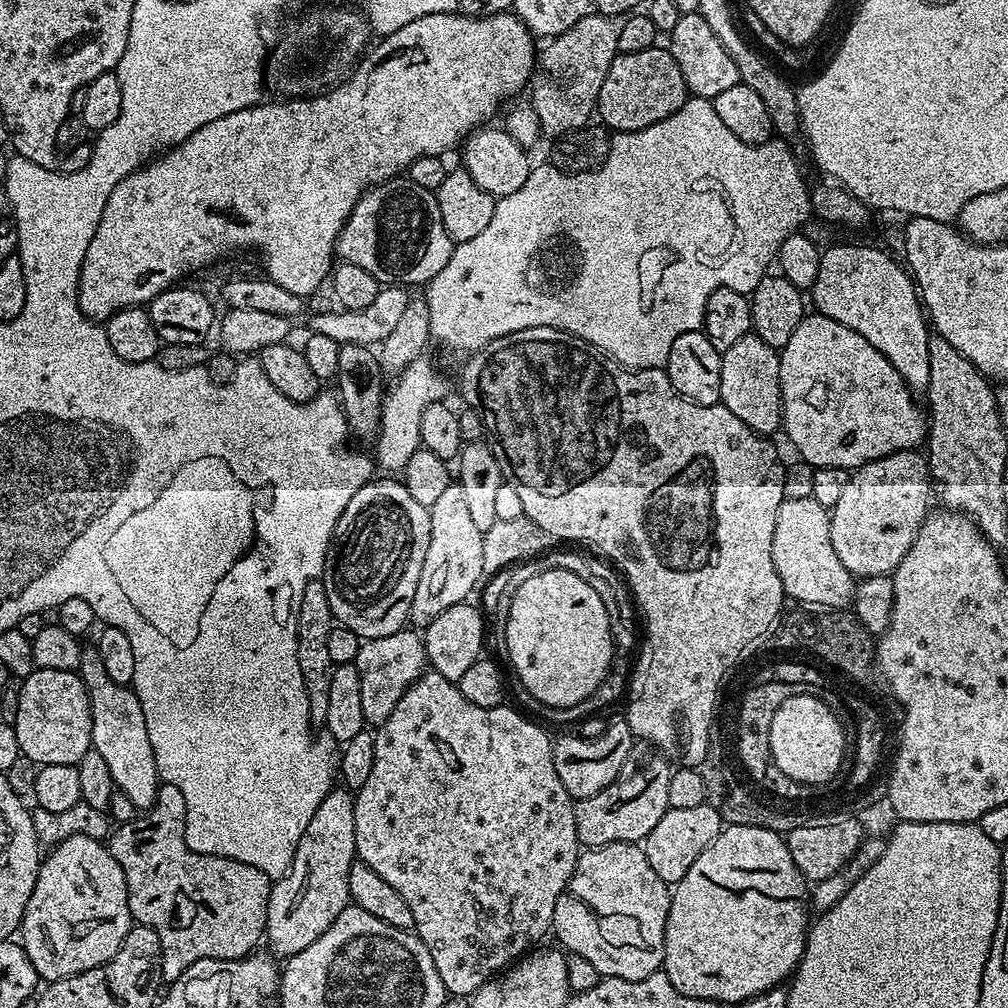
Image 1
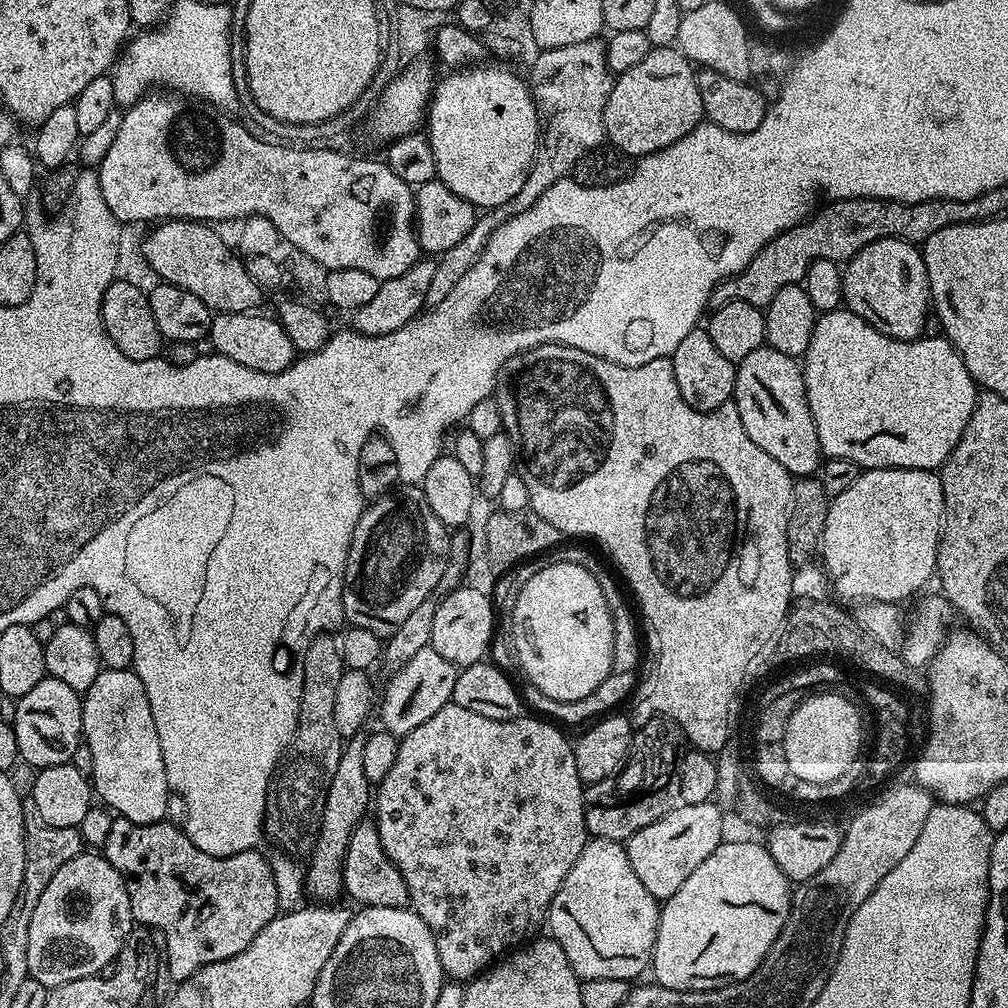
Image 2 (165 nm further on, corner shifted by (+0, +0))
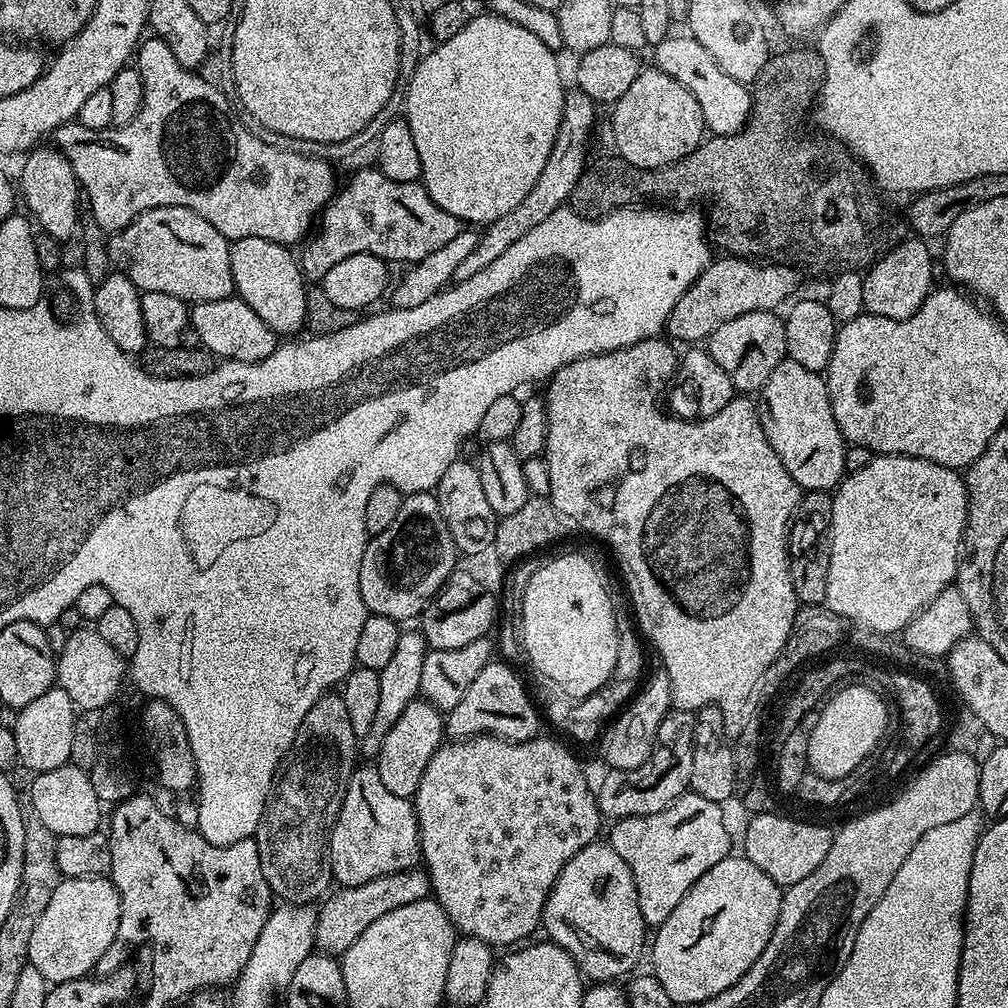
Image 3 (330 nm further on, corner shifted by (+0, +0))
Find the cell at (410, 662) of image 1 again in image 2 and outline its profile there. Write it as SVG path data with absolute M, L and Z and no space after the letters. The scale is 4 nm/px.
M431 646L418 650L418 654L410 658L410 662L389 675L392 677L384 692L382 688L382 695L378 700L378 716L380 712L380 720L384 723L381 724L383 731L403 738L410 734L410 730L422 726L422 722L434 718L434 714L438 714L438 710L442 710L442 706L449 704L452 699L457 671L457 665L446 662L446 658L442 658L442 654L438 654L438 650Z

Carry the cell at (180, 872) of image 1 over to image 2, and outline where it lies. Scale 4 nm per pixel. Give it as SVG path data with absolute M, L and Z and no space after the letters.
M113 819L109 837L106 838L106 842L102 847L102 854L110 862L110 866L114 866L114 870L118 870L118 874L122 874L122 878L126 882L126 890L130 894L133 921L137 925L147 926L157 933L160 931L164 935L164 948L168 951L168 972L173 976L173 981L179 982L190 979L198 969L205 968L208 964L222 962L230 959L231 956L242 954L250 946L250 942L254 942L254 938L260 933L262 926L266 926L266 922L270 922L278 914L280 903L278 902L278 890L274 886L272 864L270 860L263 856L263 851L253 850L251 852L230 854L229 856L211 856L202 850L198 850L194 846L194 842L190 842L190 838L184 833L183 827L176 825L175 828L174 825L168 823L135 824L129 820Z

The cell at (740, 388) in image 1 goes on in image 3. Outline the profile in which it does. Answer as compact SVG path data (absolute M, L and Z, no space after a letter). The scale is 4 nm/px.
M786 358L774 366L774 374L766 378L758 393L758 407L762 430L766 430L766 438L770 446L774 446L774 454L782 458L782 466L786 466L790 478L810 492L835 489L846 475L846 441L842 430L838 430L838 422L834 422L827 379Z

